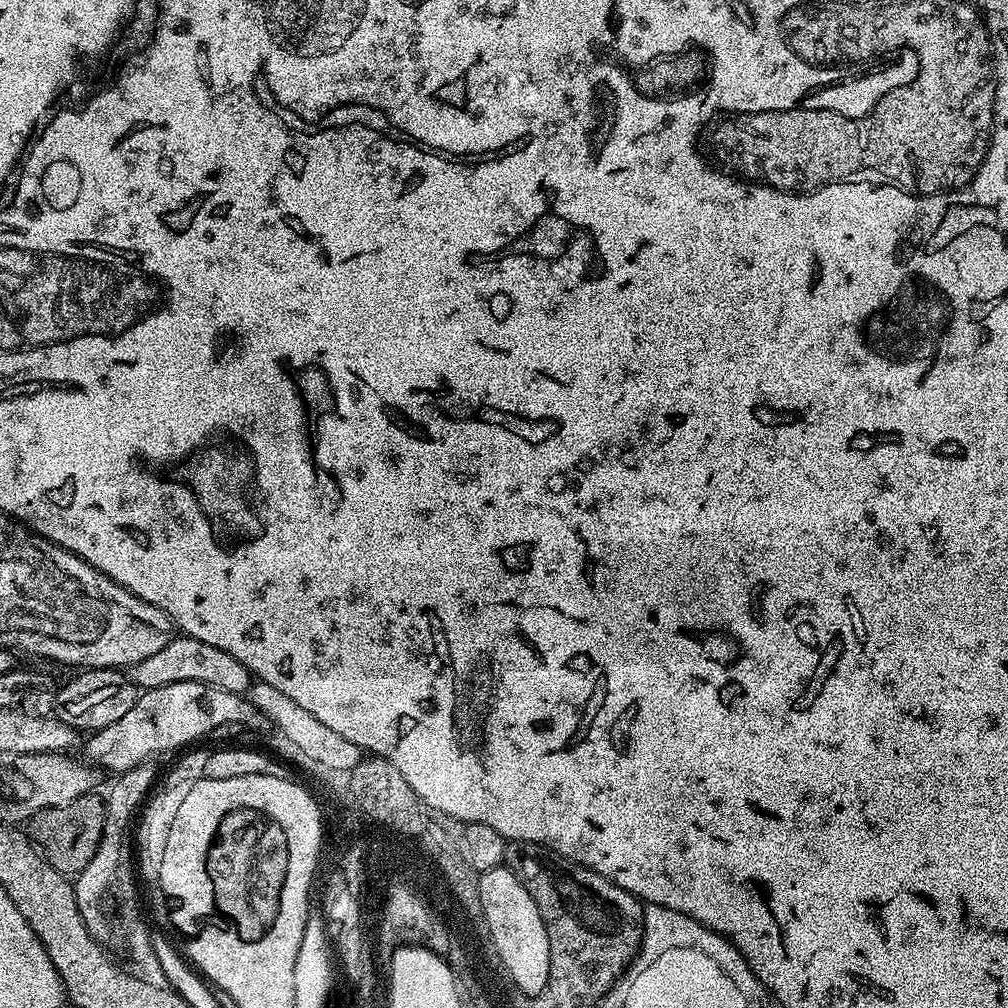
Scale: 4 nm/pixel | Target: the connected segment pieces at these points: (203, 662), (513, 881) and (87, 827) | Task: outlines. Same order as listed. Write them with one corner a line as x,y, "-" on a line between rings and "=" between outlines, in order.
183,634
173,635
162,650
150,654
150,658
142,658
142,662
132,665
130,679
137,689
147,690
158,686
170,686
174,682
202,682
206,686
214,686
227,692
247,693
254,683
254,677
238,658
226,654
226,650
218,650
218,646
210,646
206,642
198,642
198,638
190,638
=
501,866
489,872
479,873
481,904
488,909
488,919
492,932
496,934
494,942
500,955
500,962
508,961
512,972
524,986
525,997
543,993
550,978
550,942
546,938
546,926
534,898
522,886
522,882
507,866
=
89,794
61,808
42,809
27,821
26,831
32,843
50,862
50,866
54,866
54,870
65,874
80,873
98,850
103,834
105,801
97,796

